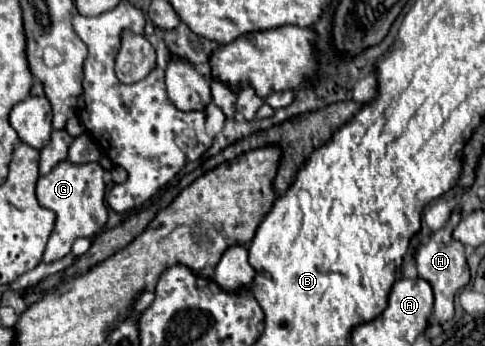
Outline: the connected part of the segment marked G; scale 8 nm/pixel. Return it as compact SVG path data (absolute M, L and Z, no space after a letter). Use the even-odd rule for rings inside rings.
M69 160L59 162L49 174L37 180L37 200L41 206L57 214L55 228L49 236L43 262L53 262L71 252L71 244L77 238L95 238L107 224L107 206L105 206L105 170L97 162L73 164ZM93 216L97 220L93 220Z

